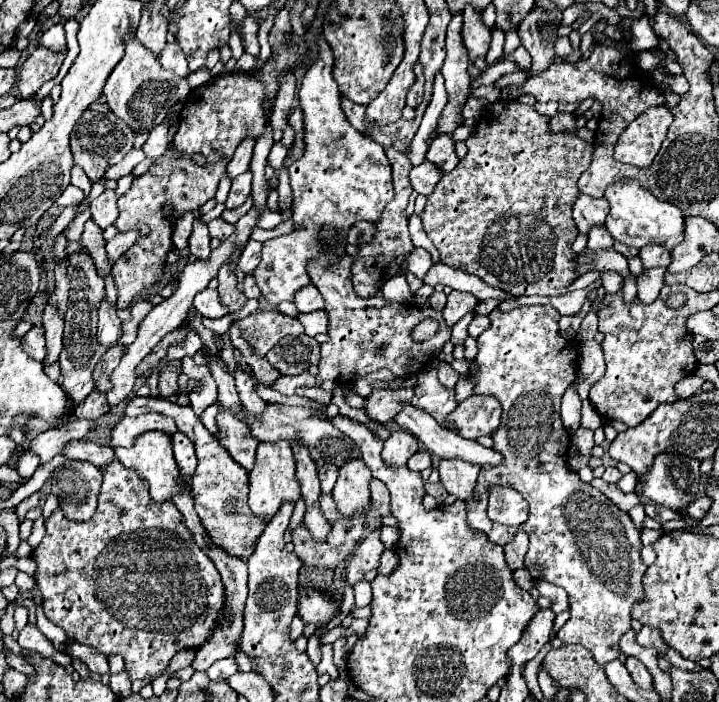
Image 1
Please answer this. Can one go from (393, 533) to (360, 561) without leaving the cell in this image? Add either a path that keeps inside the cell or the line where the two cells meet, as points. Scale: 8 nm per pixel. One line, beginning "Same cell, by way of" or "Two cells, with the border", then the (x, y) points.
Two cells, with the border (379, 528), (380, 539), (382, 540), (386, 550)

